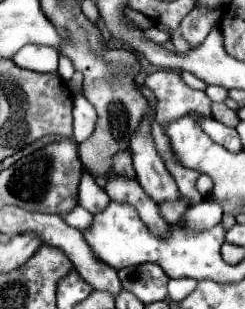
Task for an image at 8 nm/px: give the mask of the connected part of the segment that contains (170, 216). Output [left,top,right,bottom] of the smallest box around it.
[160,197,190,225]

